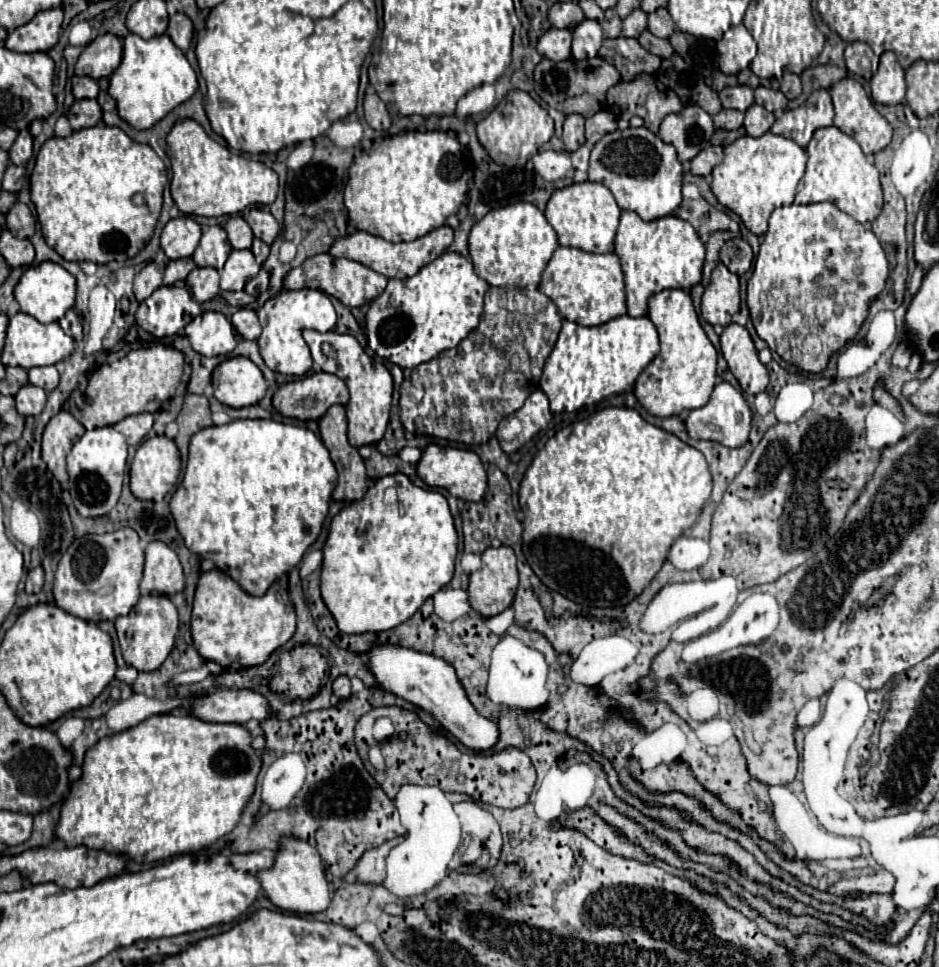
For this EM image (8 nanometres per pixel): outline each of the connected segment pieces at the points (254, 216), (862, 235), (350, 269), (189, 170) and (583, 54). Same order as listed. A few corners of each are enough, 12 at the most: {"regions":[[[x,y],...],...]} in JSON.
{"regions":[[[254,207],[246,221],[254,237],[272,245],[280,225],[272,213]],[[834,203],[770,215],[758,337],[820,373],[882,293],[886,253]],[[328,253],[284,277],[284,289],[318,289],[346,307],[370,303],[386,277]],[[200,123],[166,137],[172,199],[186,215],[270,205],[278,175]],[[582,21],[574,29],[572,57],[592,59],[602,45],[596,21]]]}

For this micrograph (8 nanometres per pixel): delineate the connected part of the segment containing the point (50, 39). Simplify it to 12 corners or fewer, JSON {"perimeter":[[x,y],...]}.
{"perimeter":[[62,9],[42,11],[8,33],[6,49],[50,51],[58,43]]}

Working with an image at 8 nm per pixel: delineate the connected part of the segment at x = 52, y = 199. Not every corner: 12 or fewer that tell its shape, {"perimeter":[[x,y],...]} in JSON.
{"perimeter":[[50,137],[30,195],[66,261],[126,261],[168,181],[150,145]]}

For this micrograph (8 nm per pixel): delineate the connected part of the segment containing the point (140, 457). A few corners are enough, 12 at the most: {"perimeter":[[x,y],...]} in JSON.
{"perimeter":[[150,437],[130,463],[130,491],[162,501],[180,475],[180,453]]}

